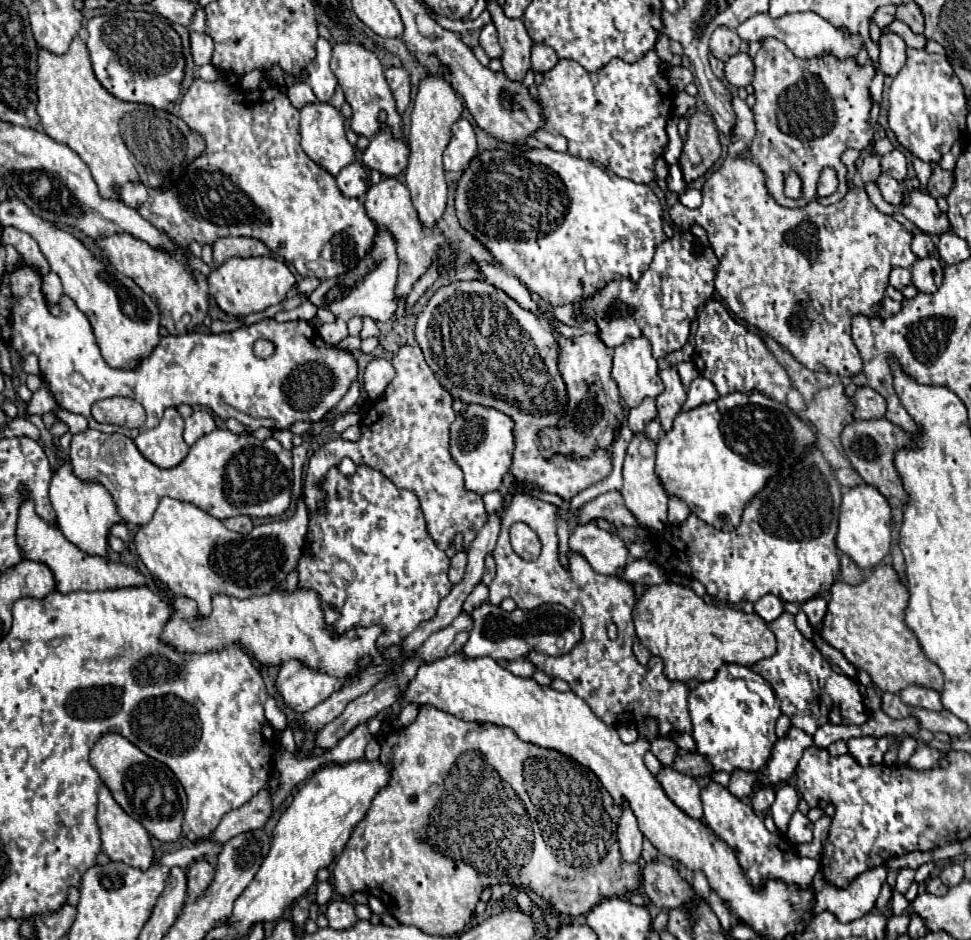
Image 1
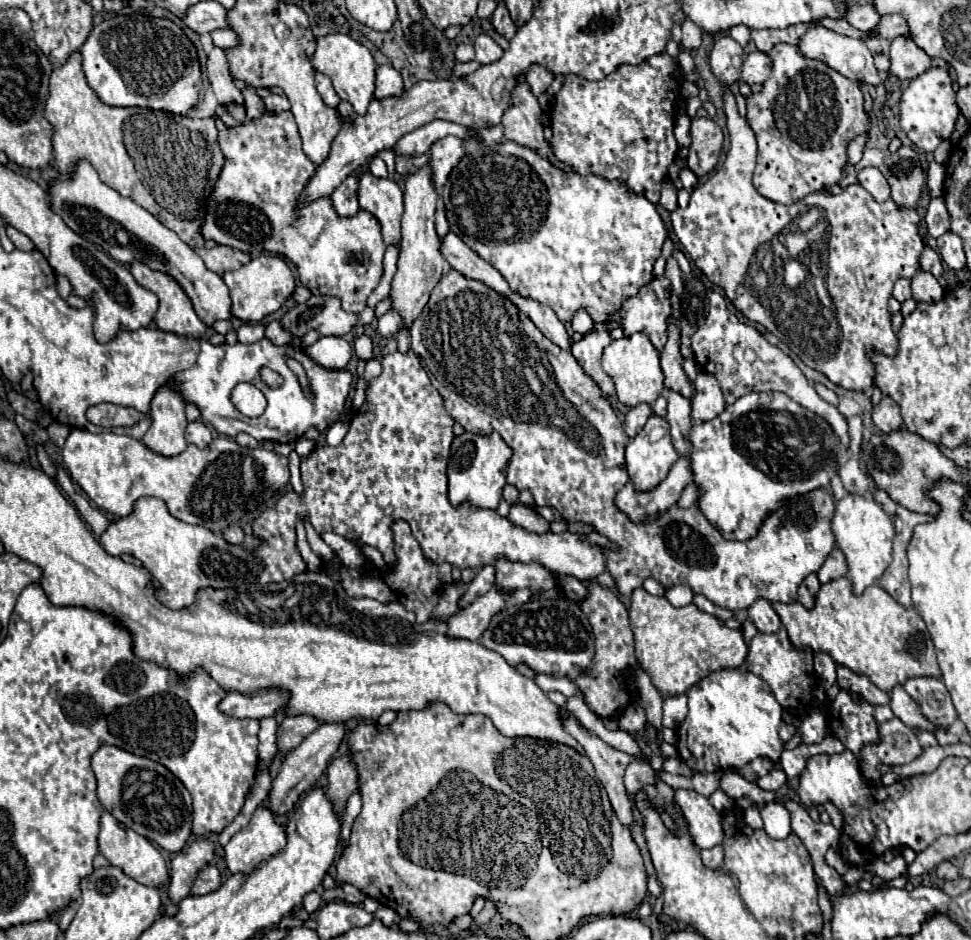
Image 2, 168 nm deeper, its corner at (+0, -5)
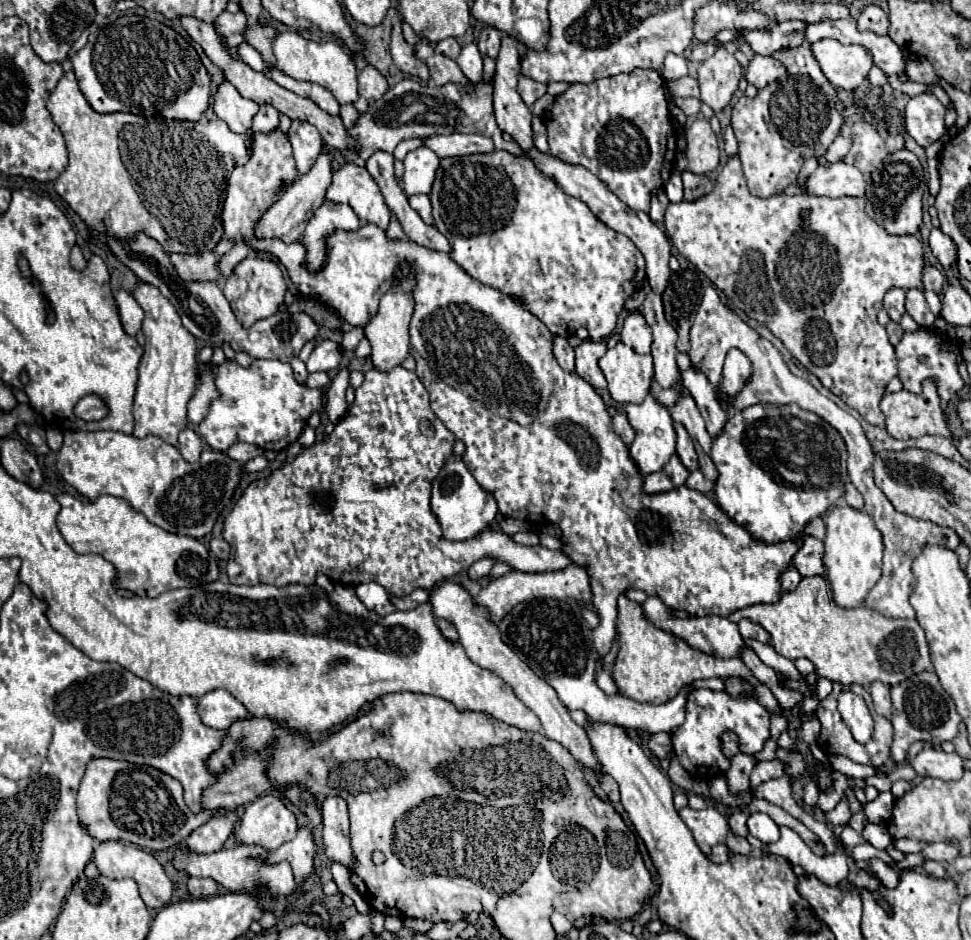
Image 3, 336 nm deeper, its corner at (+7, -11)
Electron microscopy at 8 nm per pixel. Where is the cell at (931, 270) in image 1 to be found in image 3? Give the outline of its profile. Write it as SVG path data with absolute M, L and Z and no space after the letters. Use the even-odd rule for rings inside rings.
M917 288L907 290L905 308L907 308L907 314L909 314L917 324L921 324L923 328L929 328L929 326L935 322L935 316L929 312L929 306L927 306L927 302L925 302L923 292L917 290Z

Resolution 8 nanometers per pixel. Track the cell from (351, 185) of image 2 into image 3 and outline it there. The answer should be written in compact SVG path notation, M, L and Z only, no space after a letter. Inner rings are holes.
M329 204L315 212L313 220L309 220L305 234L301 236L301 244L307 252L305 268L309 274L317 274L327 262L327 240L335 230L355 232L361 228L357 214L347 204Z

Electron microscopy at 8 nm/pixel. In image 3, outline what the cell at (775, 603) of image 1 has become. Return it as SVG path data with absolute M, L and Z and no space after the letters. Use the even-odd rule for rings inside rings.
M741 620L739 622L739 632L743 638L753 638L759 642L769 642L769 632L765 632L765 628L761 628L759 624L751 622L751 620Z

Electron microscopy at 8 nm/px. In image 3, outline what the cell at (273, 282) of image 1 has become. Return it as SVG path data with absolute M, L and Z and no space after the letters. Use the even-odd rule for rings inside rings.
M247 256L243 262L239 262L233 274L223 284L223 294L229 300L237 320L245 324L245 328L249 328L249 324L255 324L257 320L273 316L283 304L285 290L287 286L279 266L273 260L261 260L257 256Z

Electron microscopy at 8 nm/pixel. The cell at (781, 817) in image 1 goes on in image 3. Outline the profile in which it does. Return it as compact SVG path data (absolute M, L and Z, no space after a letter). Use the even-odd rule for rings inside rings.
M751 814L747 818L747 828L749 828L749 834L759 838L763 844L773 844L779 840L779 826L767 816L767 814Z

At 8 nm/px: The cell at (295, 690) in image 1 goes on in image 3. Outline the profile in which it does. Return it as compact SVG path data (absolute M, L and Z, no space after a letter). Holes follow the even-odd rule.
M221 688L197 698L197 714L205 726L215 730L225 730L229 724L233 724L233 720L249 716L245 706Z

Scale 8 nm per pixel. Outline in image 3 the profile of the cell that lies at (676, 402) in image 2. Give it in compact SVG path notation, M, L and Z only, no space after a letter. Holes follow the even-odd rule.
M675 424L675 428L677 428L677 456L681 458L681 462L689 472L695 472L699 468L699 462L697 462L697 452L693 448L693 442L685 432L685 428L681 428L681 424Z

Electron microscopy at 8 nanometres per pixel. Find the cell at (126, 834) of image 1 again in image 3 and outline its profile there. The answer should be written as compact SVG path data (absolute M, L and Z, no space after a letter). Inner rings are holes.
M109 840L109 842L99 842L95 846L95 852L93 852L93 858L95 858L95 866L99 868L99 872L107 878L113 878L113 880L123 880L123 878L131 878L137 882L139 886L139 892L141 892L141 898L143 902L147 904L147 908L155 908L155 910L161 910L163 906L169 904L171 896L173 896L173 884L171 880L167 878L163 866L147 852L131 846L131 844L125 844L125 842L117 842L117 840Z

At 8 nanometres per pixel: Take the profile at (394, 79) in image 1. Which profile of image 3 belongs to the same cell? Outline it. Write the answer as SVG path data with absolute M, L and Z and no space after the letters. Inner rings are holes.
M365 66L359 76L359 100L353 102L353 106L359 112L367 112L369 104L373 104L375 100L379 100L385 92L387 92L387 80L383 78L383 74L379 70L375 70L373 66Z

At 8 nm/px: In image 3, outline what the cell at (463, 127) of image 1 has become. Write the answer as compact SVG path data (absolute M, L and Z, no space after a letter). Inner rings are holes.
M417 148L403 160L403 190L411 194L429 194L435 172L439 168L439 156L429 148Z

